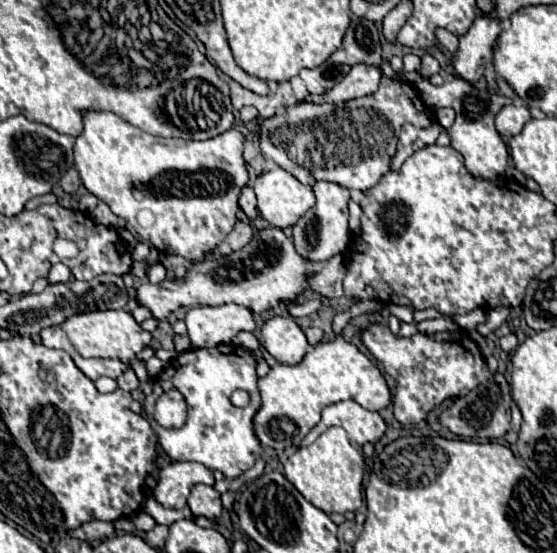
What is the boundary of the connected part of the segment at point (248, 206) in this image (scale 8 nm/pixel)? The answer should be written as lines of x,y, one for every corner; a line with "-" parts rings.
243,187
241,191
241,199
239,199
239,205
243,209
243,213
247,215
249,221
255,221
257,219
257,201
255,201
255,193
251,187

